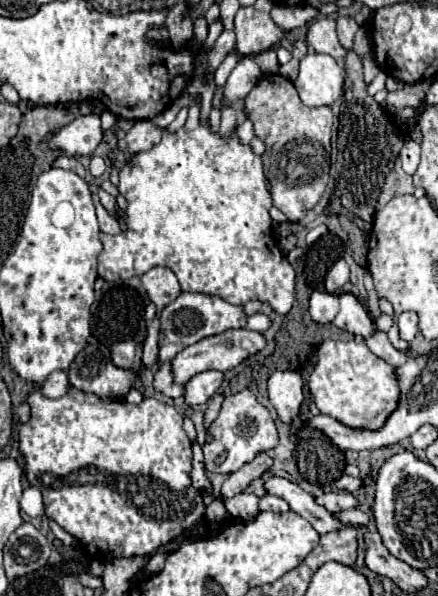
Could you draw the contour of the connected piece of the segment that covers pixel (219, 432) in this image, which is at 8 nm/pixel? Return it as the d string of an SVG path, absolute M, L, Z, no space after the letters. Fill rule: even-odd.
M248 388L224 398L218 418L206 428L206 436L210 436L210 442L204 442L202 446L204 468L208 472L220 474L232 474L240 470L244 464L252 462L258 452L270 450L278 444L278 432L274 420L270 418L270 412L256 400L254 392Z

